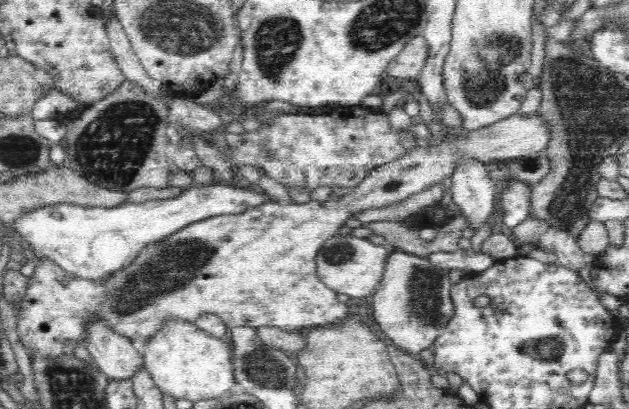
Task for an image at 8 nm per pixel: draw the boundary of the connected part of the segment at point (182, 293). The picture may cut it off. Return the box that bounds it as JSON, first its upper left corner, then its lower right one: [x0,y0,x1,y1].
[16,113,552,358]

